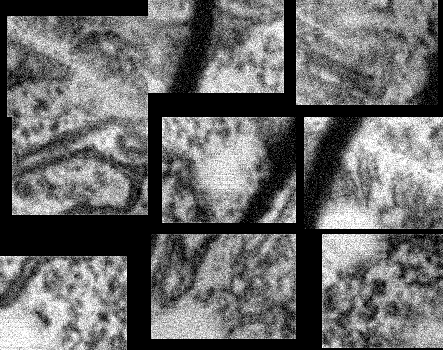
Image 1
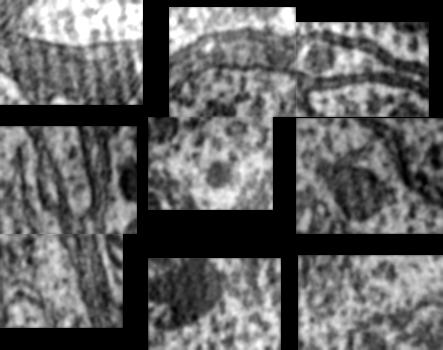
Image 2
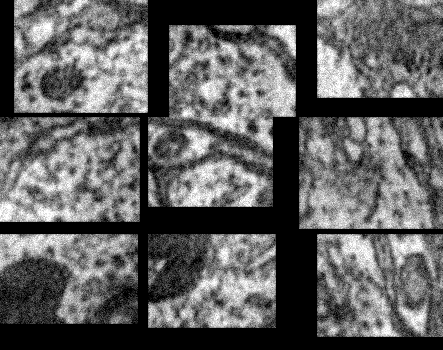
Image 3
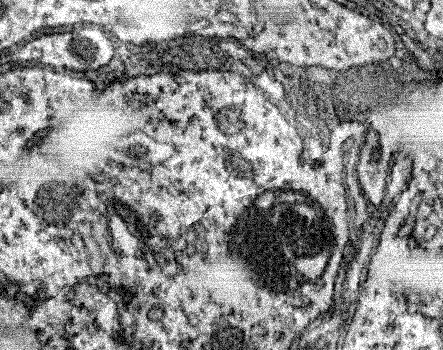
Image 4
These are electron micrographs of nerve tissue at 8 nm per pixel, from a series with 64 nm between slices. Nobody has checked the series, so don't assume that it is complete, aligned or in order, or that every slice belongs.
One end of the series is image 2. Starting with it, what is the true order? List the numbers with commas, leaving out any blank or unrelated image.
2, 4, 3, 1

